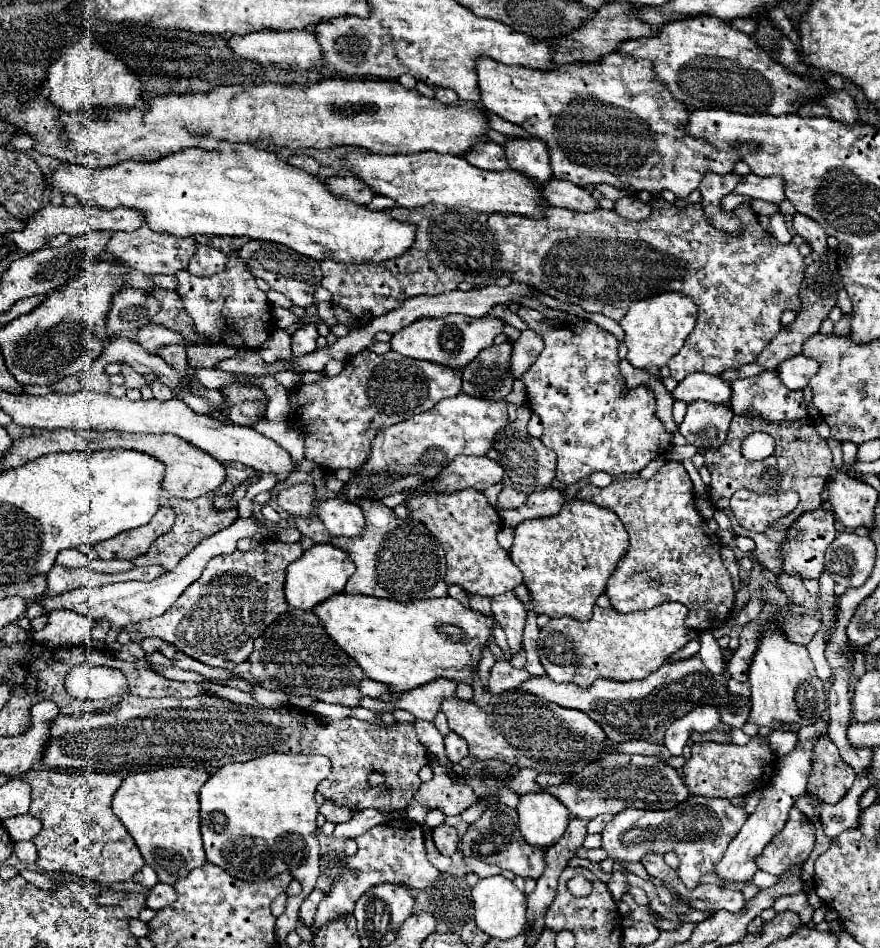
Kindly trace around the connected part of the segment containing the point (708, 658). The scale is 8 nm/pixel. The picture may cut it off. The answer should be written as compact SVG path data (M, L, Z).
M710 631L702 633L702 635L700 635L700 639L702 639L700 657L702 657L704 665L708 667L708 671L710 671L710 673L720 675L720 673L722 673L722 649L718 647L718 643L716 643L716 639L712 637L712 633L710 633Z

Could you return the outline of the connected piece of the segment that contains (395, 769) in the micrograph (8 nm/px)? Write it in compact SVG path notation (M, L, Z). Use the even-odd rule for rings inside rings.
M132 695L130 699L122 699L116 707L104 713L94 715L58 715L50 727L50 741L44 751L42 763L50 769L86 769L98 773L114 773L114 771L150 771L168 765L212 765L222 767L226 763L244 763L256 759L264 753L304 753L304 755L326 755L332 761L330 775L320 781L318 791L324 799L344 805L350 811L362 811L366 807L374 807L378 811L400 811L406 809L420 787L418 771L428 763L428 751L416 737L416 729L410 723L398 723L394 727L376 727L372 723L364 723L360 719L348 717L342 721L334 721L328 725L320 725L308 719L306 711L296 709L268 709L268 711L254 711L240 707L228 699L216 695L198 695L192 699L142 699ZM376 771L382 773L386 779L382 785L372 787L368 783L368 775Z

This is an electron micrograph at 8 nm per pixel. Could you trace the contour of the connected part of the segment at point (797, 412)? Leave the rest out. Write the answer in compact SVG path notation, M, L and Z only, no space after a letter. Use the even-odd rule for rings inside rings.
M764 371L758 377L740 379L732 383L732 401L730 407L734 415L746 415L746 417L760 417L766 423L778 423L778 421L796 421L806 417L806 403L802 391L788 391L784 383L780 383L780 377L776 371Z

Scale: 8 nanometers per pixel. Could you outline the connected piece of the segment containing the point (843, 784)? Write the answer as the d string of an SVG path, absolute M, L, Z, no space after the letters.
M824 735L812 755L812 773L808 779L808 793L824 803L838 803L852 787L856 773L840 759L836 745Z

